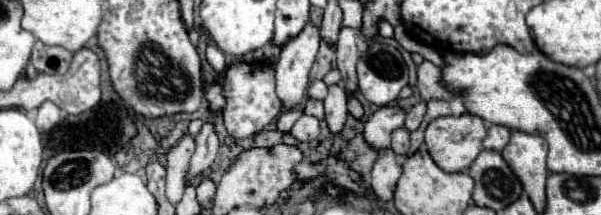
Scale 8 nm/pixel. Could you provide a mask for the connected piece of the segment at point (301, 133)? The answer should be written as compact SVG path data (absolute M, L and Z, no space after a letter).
M302 115L302 117L294 123L294 127L292 127L290 133L292 133L298 141L312 141L312 139L316 139L316 137L320 135L320 121L318 121L316 117Z

